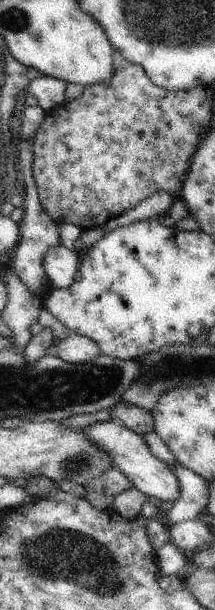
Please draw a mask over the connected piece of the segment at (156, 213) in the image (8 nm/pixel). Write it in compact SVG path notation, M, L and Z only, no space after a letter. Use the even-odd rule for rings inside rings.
M159 190L152 196L137 204L135 208L123 212L119 216L111 218L102 228L104 236L109 234L116 227L124 227L151 218L158 218L167 213L173 206L173 198L165 190Z

